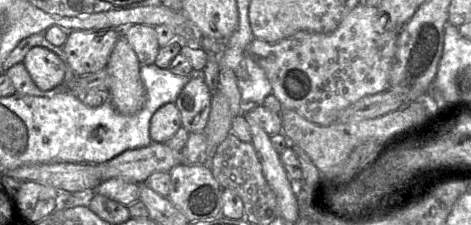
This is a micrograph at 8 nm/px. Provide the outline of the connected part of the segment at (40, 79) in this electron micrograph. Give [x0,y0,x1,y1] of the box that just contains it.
[22,48,65,91]

